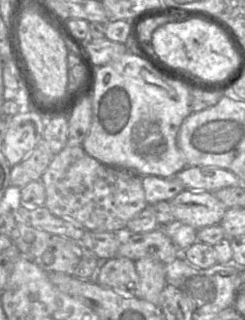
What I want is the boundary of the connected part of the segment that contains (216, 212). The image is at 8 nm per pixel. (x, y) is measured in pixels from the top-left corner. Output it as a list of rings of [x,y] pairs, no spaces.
[[[184,189],[169,201],[175,220],[196,230],[219,224],[228,209],[214,192]]]

